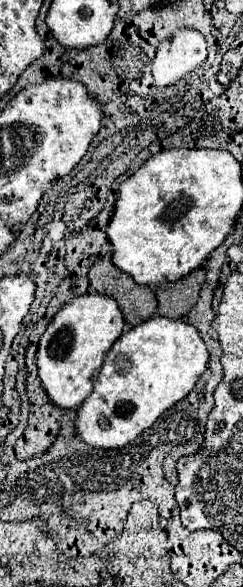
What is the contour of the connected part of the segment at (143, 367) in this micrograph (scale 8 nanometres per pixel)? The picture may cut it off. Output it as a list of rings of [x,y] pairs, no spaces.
[[[153,316],[129,328],[111,346],[91,396],[77,410],[77,436],[95,448],[129,444],[165,410],[189,396],[207,362],[209,352],[201,332],[183,320]]]

